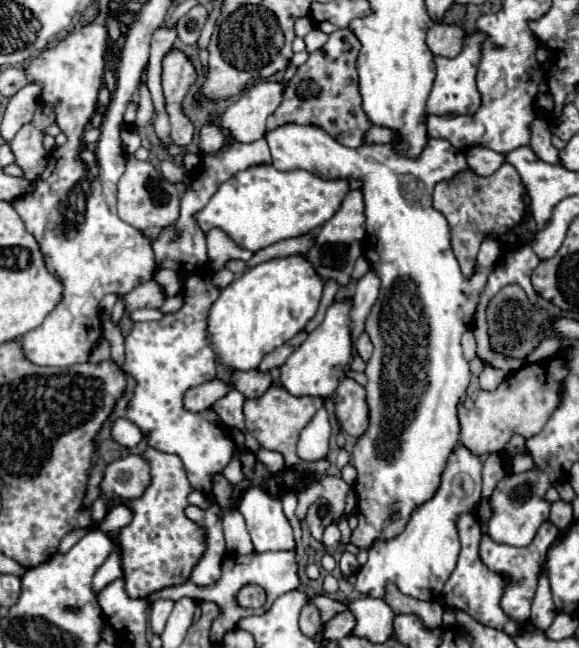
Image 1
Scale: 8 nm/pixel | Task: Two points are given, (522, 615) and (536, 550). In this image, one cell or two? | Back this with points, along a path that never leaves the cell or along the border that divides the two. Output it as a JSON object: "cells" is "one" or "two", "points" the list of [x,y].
{"cells":"one","points":[[523,606],[515,600],[525,588]]}

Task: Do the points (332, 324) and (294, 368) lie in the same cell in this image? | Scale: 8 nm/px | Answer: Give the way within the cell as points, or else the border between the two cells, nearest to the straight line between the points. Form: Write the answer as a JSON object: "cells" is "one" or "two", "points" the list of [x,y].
{"cells":"one","points":[[314,362],[294,369]]}

